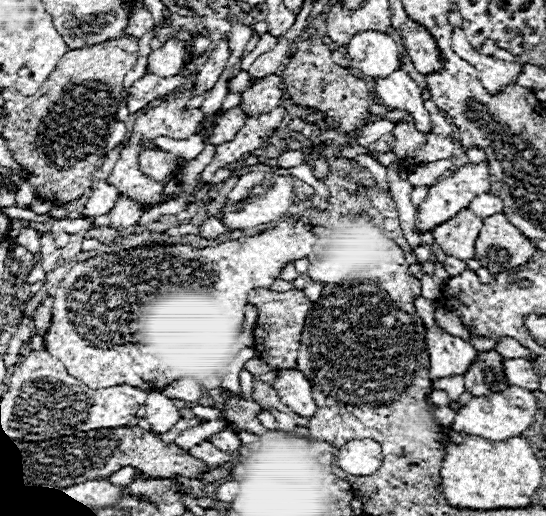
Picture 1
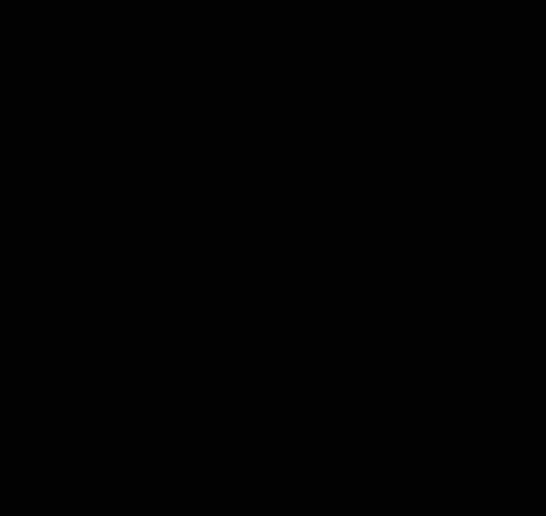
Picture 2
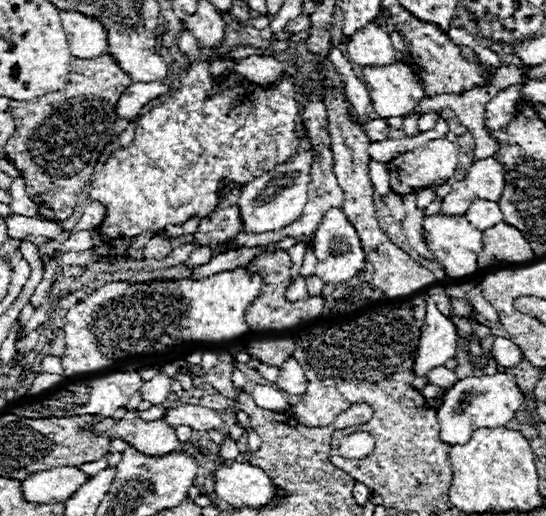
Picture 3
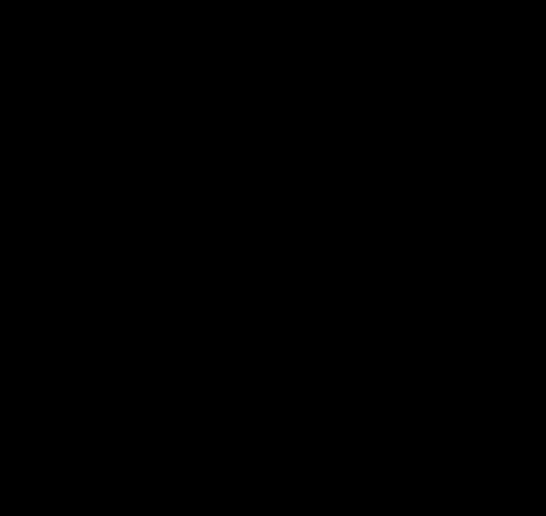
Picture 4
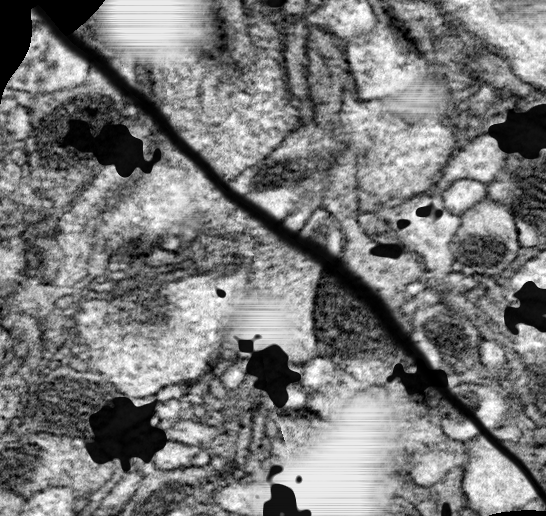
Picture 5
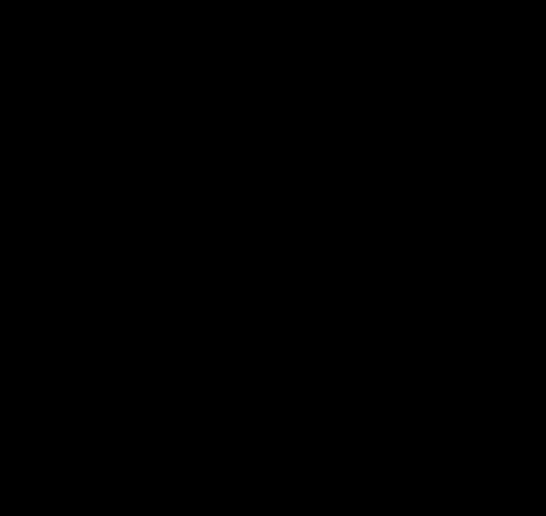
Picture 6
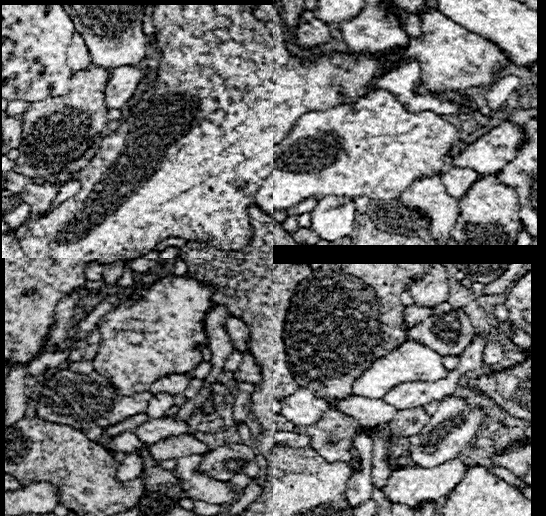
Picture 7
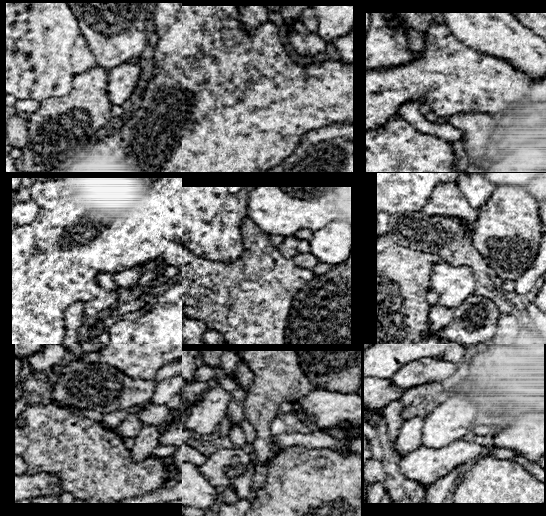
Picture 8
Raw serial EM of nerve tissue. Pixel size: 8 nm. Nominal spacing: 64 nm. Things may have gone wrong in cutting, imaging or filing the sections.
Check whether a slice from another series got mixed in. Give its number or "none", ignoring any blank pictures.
none

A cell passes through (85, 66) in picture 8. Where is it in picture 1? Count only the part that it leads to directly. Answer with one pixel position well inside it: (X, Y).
(84, 19)

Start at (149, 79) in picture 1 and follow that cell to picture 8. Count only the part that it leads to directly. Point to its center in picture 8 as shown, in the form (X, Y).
(122, 82)

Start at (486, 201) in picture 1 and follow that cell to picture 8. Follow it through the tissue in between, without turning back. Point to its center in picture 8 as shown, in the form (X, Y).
(477, 190)

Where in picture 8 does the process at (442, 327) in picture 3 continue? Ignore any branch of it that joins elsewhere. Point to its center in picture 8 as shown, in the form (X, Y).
(386, 358)

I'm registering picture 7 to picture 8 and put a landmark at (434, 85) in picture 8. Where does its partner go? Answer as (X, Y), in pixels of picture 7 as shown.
(423, 59)

